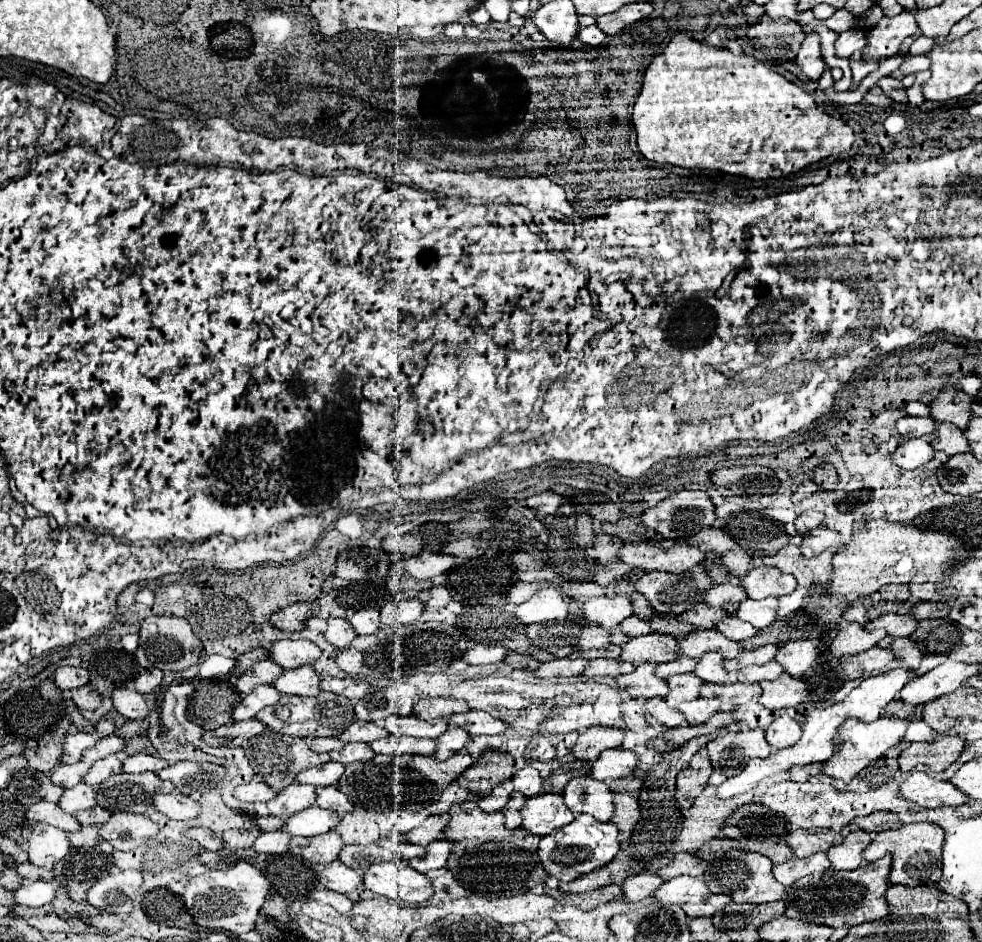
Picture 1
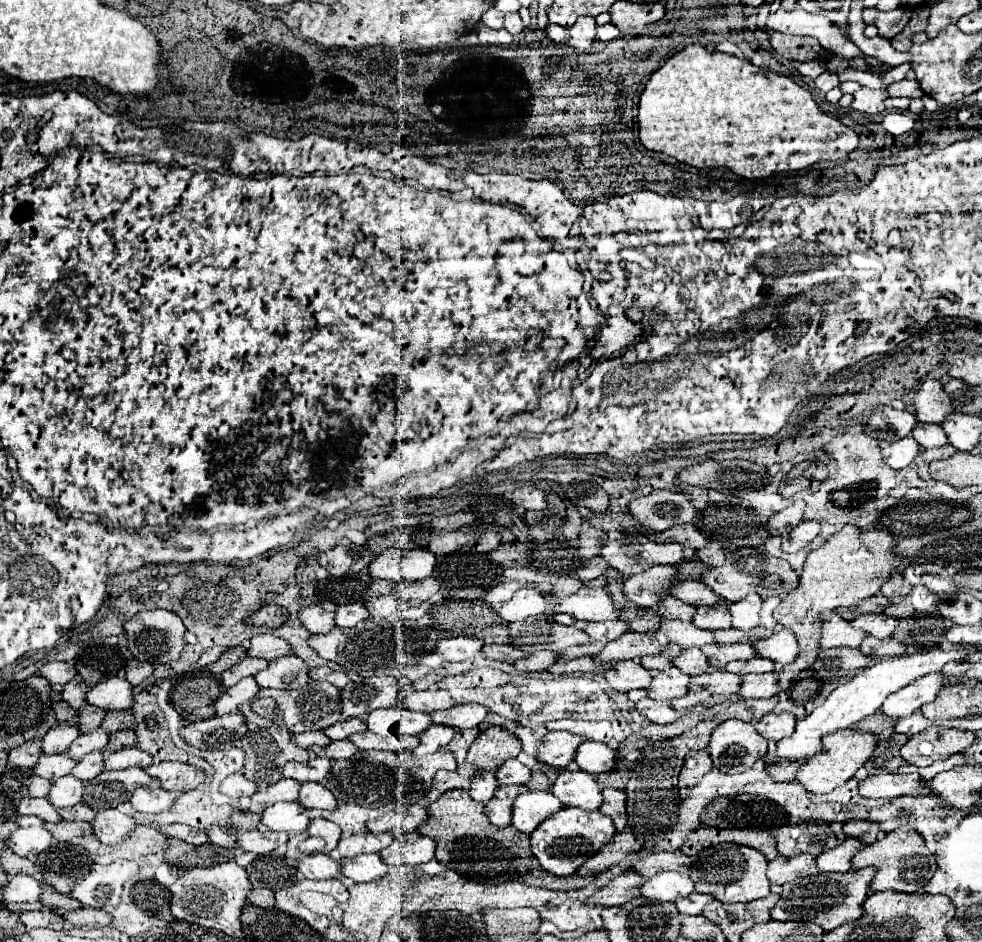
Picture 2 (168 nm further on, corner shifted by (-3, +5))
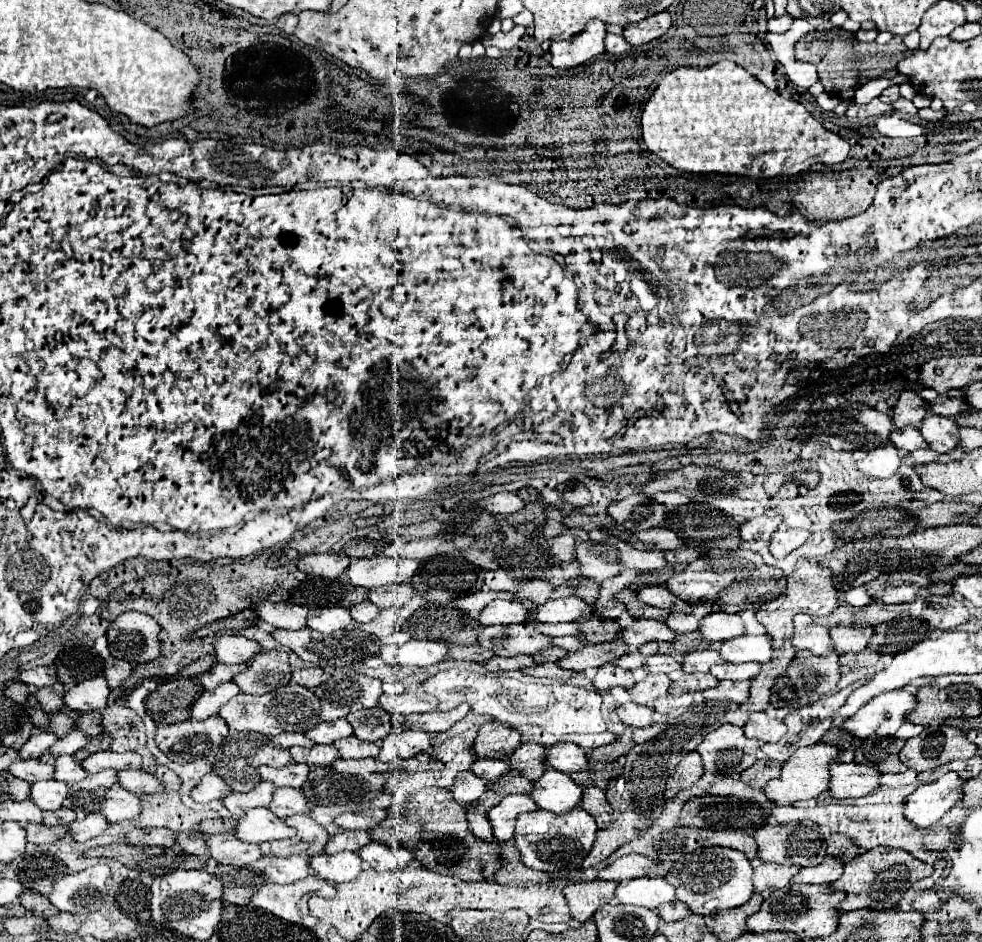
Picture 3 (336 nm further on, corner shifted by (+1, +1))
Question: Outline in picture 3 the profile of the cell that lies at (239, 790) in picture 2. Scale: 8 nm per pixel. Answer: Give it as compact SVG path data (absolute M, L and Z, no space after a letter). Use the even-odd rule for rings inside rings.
M205 774L201 782L191 790L191 798L195 802L211 802L211 800L221 800L227 794L231 794L231 788L215 774Z

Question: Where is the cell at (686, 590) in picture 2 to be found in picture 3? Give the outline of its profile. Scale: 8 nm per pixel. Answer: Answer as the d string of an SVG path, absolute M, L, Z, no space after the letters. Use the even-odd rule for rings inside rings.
M647 586L643 590L637 590L637 598L643 604L655 606L655 608L665 608L665 610L681 610L681 612L689 612L693 610L693 606L689 606L687 602L683 602L681 598L677 598L675 594L669 594L669 590L665 586Z

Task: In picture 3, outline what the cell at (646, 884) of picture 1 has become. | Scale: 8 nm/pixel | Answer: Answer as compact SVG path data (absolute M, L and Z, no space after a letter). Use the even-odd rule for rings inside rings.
M609 880L567 884L563 888L563 894L567 898L571 918L577 922L589 920L599 906L607 904L613 898L615 888L617 888L617 882L609 882Z

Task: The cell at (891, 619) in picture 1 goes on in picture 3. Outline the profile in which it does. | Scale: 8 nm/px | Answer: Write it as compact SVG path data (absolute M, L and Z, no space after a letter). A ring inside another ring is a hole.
M835 626L829 628L829 636L833 638L835 652L861 652L867 648L869 638L873 636L873 628L863 626Z

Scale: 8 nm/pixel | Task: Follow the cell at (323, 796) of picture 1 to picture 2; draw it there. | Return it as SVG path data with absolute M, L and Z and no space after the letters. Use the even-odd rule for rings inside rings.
M317 782L301 784L297 802L307 808L323 808L323 810L337 808L337 798L333 798L333 794L323 784L317 784Z

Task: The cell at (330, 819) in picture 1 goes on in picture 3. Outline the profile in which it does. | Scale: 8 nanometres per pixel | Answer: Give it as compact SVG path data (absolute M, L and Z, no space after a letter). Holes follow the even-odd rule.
M253 808L247 810L243 818L237 820L233 834L241 842L259 844L259 842L271 842L279 838L291 838L293 828L289 830L289 826L267 808Z

